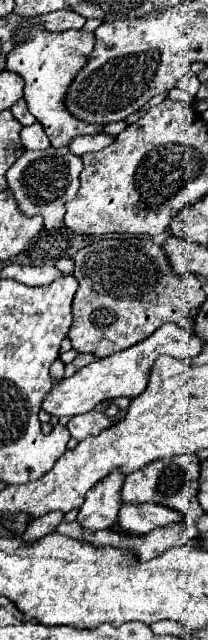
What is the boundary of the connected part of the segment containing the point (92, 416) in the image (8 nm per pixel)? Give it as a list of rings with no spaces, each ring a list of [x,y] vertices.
[[[127,397],[103,401],[93,411],[71,417],[67,423],[67,429],[69,429],[71,437],[75,437],[77,441],[83,441],[89,435],[99,435],[103,429],[125,419],[125,415],[129,411],[129,403],[131,403],[131,399],[127,399]]]

